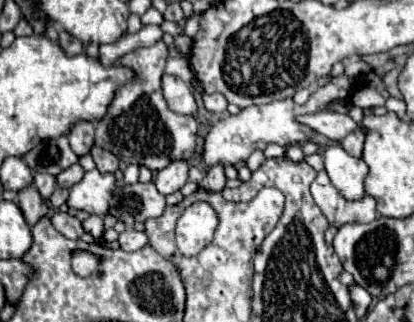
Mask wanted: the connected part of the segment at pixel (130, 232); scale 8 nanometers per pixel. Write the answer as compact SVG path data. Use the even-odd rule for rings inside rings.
M126 227L120 237L118 237L118 243L124 251L138 251L142 249L146 243L148 243L148 237L144 231L136 231L132 227Z

